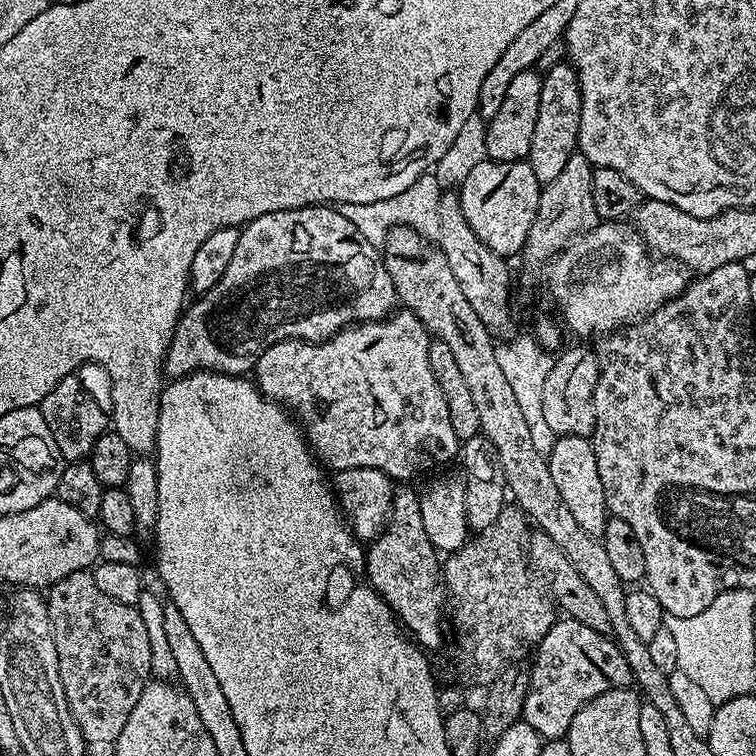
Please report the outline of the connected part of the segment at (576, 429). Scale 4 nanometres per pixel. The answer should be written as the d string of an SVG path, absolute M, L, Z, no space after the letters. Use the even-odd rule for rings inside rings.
M591 347L568 348L552 361L552 369L547 375L546 386L543 387L543 417L556 437L585 436L591 437L596 419L594 418L594 386L598 386L600 367L596 361L596 353Z

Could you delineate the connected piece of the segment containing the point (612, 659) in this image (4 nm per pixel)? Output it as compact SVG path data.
M560 618L552 623L548 633L536 645L532 658L522 720L529 723L544 740L565 739L570 730L570 722L574 722L574 714L578 714L582 705L598 698L598 694L606 694L615 688L626 688L633 683L632 671L624 651L615 639L598 630L590 630L590 626L582 626L582 622L577 620Z

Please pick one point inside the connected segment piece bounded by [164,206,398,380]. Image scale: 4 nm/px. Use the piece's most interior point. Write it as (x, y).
(305, 274)

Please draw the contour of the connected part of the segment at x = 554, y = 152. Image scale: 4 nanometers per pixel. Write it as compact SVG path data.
M571 63L556 64L542 76L542 94L538 98L538 122L534 125L534 139L530 142L527 162L534 170L534 178L543 186L554 182L558 173L570 162L578 148L578 126L582 112L582 94L578 74Z

